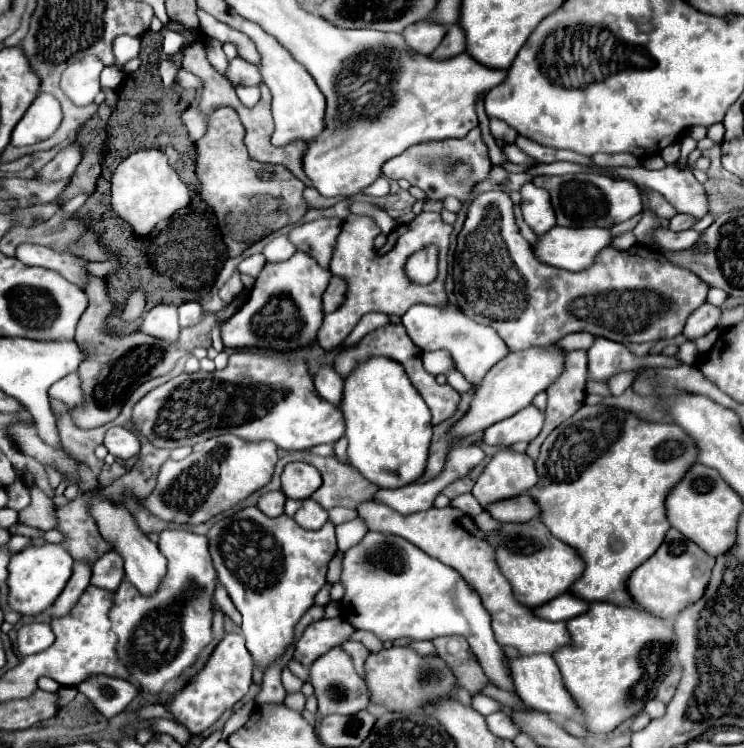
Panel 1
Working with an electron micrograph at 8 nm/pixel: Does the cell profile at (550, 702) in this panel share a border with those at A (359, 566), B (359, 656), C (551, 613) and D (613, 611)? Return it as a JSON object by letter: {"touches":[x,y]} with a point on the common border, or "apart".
{"A":{"touches":[511,678]},"B":"apart","C":"apart","D":{"touches":[565,687]}}

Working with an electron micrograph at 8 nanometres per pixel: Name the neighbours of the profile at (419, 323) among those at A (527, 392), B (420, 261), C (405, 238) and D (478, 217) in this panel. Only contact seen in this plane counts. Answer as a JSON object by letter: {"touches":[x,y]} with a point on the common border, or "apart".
{"A":{"touches":[489,369]},"B":"apart","C":{"touches":[426,303]},"D":{"touches":[485,325]}}

